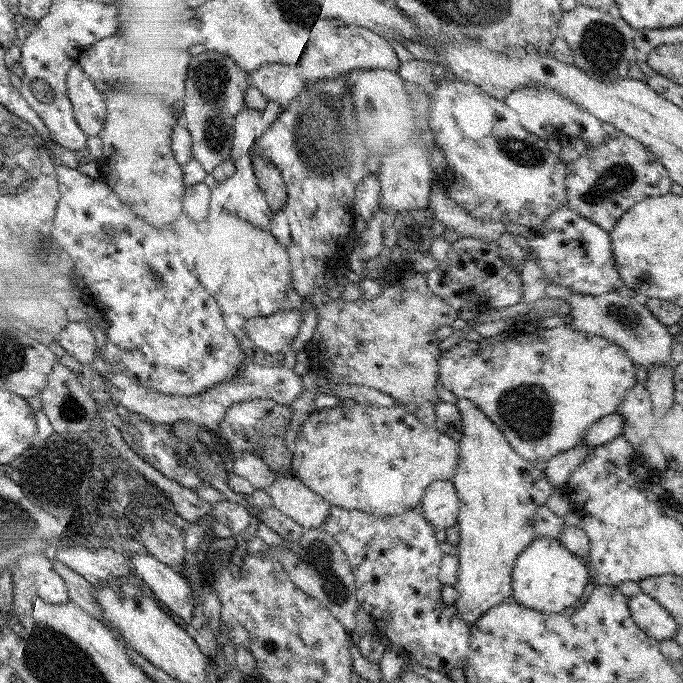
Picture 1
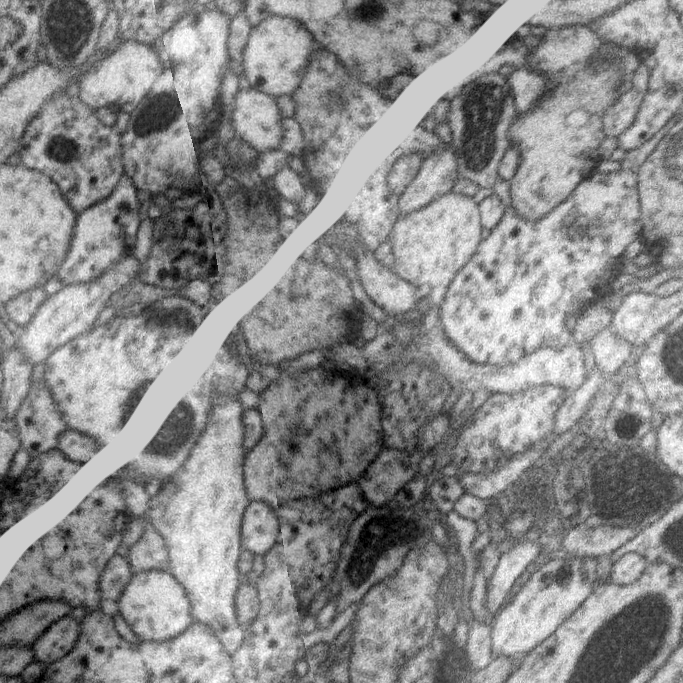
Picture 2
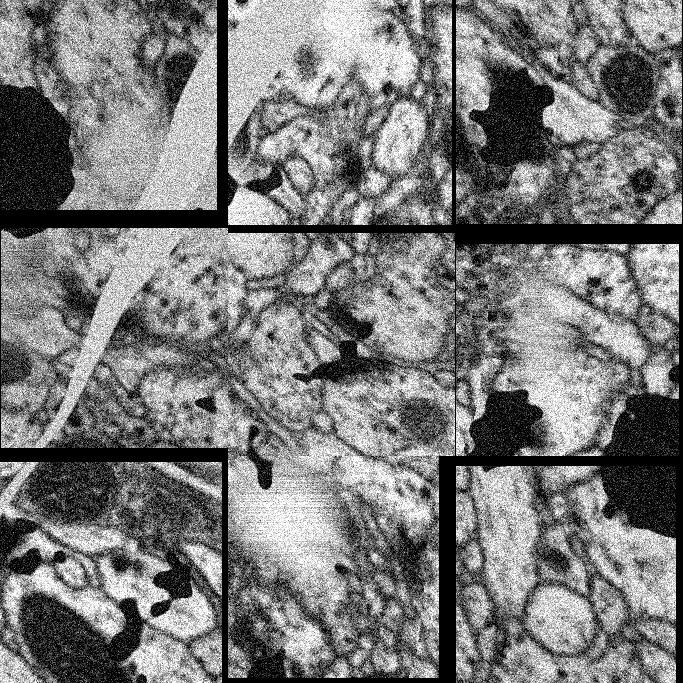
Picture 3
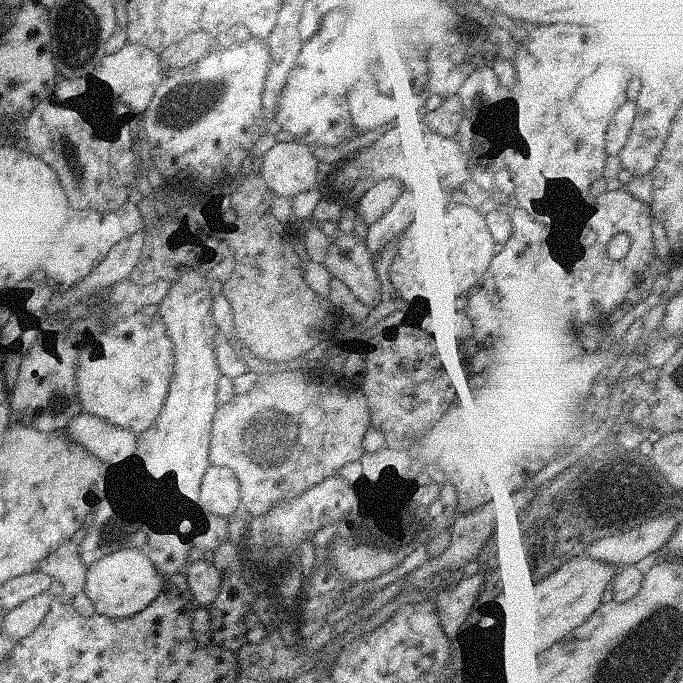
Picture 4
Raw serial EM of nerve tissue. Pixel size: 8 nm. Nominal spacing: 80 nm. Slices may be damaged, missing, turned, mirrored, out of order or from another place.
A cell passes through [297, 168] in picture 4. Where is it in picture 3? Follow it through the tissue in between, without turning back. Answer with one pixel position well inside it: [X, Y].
[396, 141]

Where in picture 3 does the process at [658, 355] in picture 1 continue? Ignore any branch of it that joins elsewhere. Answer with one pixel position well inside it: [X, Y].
[603, 329]

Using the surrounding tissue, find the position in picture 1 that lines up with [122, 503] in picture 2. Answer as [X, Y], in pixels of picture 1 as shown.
[566, 476]

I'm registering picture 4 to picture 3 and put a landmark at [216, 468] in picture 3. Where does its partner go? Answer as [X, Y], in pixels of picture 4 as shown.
[472, 483]

